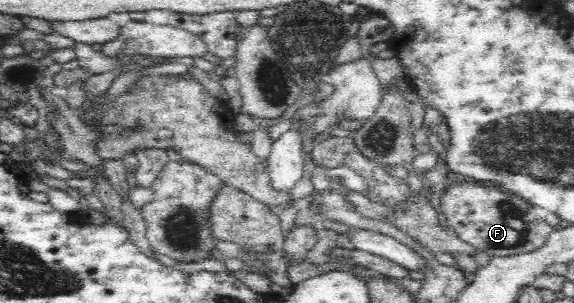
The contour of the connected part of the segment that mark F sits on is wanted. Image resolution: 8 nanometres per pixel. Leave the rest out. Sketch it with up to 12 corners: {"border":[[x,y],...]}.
{"border":[[477,183],[440,209],[461,240],[493,256],[543,247],[533,205]]}

